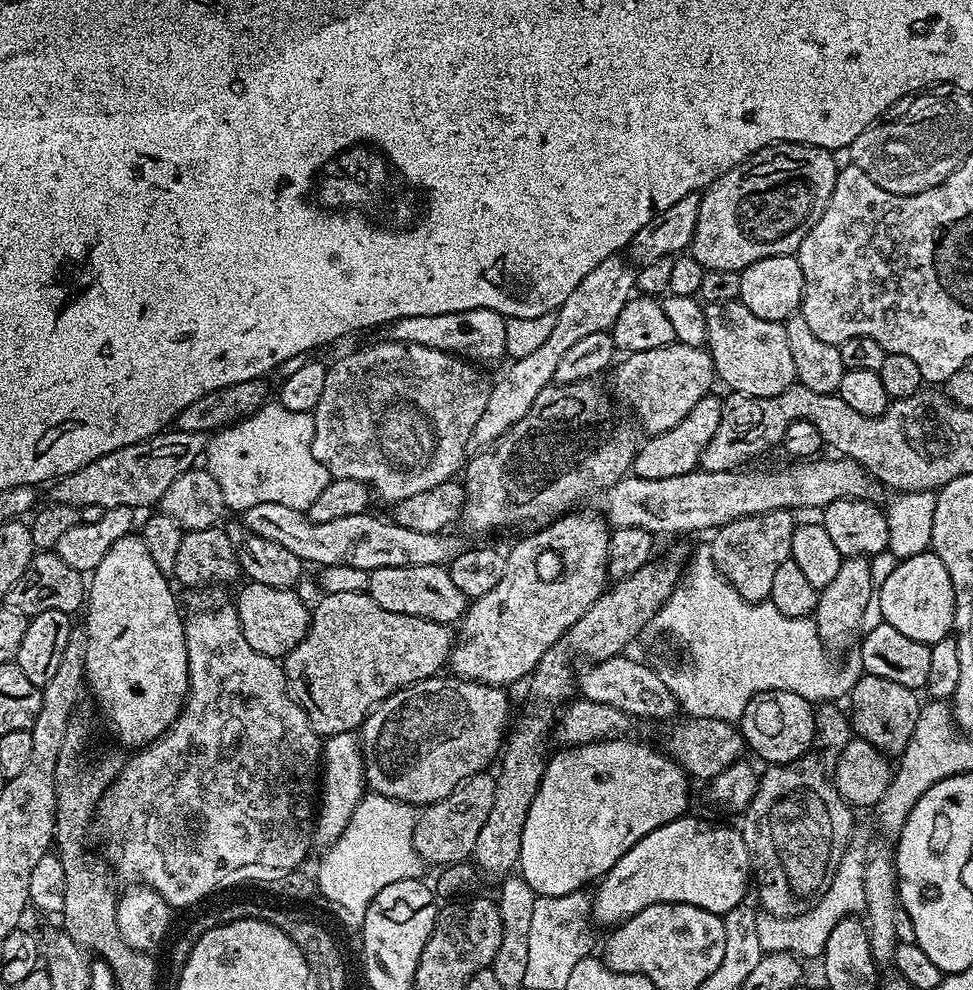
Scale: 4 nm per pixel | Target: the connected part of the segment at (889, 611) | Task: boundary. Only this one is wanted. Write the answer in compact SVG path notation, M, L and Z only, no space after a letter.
M931 550L914 554L914 558L899 561L895 570L891 571L890 578L886 578L886 582L878 587L878 602L882 606L884 623L894 626L894 630L901 634L906 634L906 638L914 638L914 642L934 645L942 638L946 638L956 623L956 599L950 570L942 566L942 558L938 558Z

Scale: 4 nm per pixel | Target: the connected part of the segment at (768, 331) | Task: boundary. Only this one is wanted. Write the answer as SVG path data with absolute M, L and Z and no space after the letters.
M739 300L704 304L704 313L708 334L706 347L721 385L724 383L728 390L744 396L770 398L797 383L794 357L790 355L781 321L758 318L758 314L750 314Z

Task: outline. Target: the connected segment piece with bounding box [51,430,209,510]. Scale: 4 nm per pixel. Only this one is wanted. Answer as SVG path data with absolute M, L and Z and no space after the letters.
M165 430L158 436L130 446L122 446L68 476L55 481L51 499L58 504L72 504L76 508L97 505L104 509L126 506L133 510L151 509L159 505L162 494L170 490L170 482L191 468L197 467L196 460L205 455L209 437L203 432L177 432Z

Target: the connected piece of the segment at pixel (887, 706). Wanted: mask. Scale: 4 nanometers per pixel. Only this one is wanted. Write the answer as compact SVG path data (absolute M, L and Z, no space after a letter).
M867 674L861 675L857 684L851 685L850 696L851 692L850 723L853 733L885 754L903 752L918 722L918 714L922 707L922 700L916 697L919 695L911 688L898 686L898 682L890 682L887 678Z

